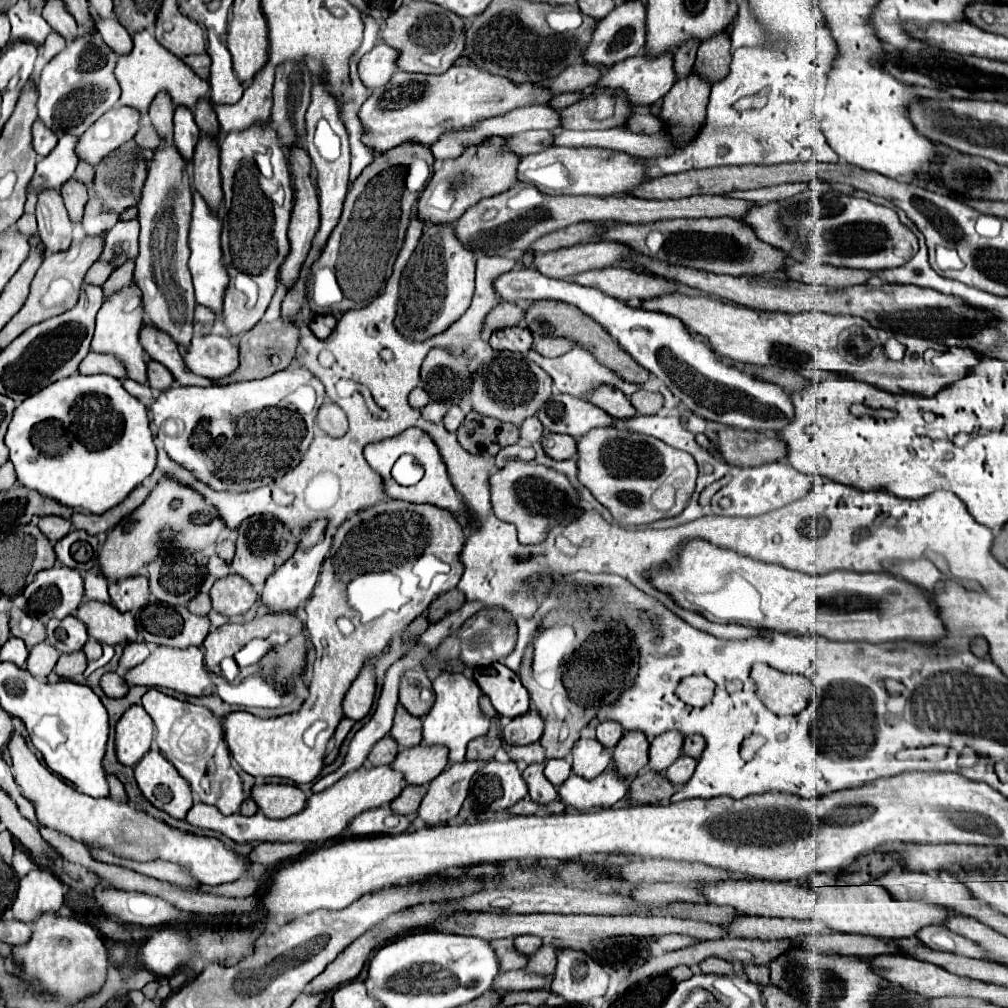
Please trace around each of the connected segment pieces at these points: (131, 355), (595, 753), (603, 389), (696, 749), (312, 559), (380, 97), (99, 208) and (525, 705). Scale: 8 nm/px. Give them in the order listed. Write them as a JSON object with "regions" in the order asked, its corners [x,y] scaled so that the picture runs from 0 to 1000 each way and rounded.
{"regions":[[[[130,283],[108,297],[104,297],[102,305],[96,311],[96,324],[94,324],[94,334],[90,338],[90,348],[94,350],[110,350],[112,354],[118,354],[122,362],[126,362],[126,372],[132,378],[144,380],[144,354],[142,354],[142,344],[138,342],[138,324],[144,320],[142,316],[142,301],[140,301],[140,289]]],[[[574,733],[568,739],[568,767],[588,773],[598,767],[606,755],[606,747],[592,733]]],[[[594,382],[594,386],[588,386],[588,390],[582,392],[582,396],[610,416],[624,416],[630,412],[630,404],[620,394],[620,390],[614,386],[606,386],[604,382]]],[[[686,729],[686,731],[680,731],[680,737],[678,737],[678,749],[682,751],[688,751],[688,753],[693,753],[695,747],[699,743],[699,733],[695,729]]],[[[322,517],[309,519],[305,529],[299,533],[299,541],[293,547],[293,551],[287,557],[283,557],[269,572],[265,572],[263,584],[259,588],[259,598],[269,608],[291,608],[295,602],[303,600],[303,596],[309,592],[313,576],[318,566],[318,559],[322,557],[324,547],[326,547],[326,541],[320,539],[320,535],[322,535],[320,529],[322,529]]],[[[449,64],[439,74],[394,70],[384,84],[368,90],[368,96],[356,110],[356,116],[364,126],[360,140],[372,150],[372,154],[402,140],[428,144],[428,140],[432,140],[436,132],[443,132],[443,128],[463,128],[463,124],[471,124],[471,120],[495,116],[507,108],[529,102],[545,102],[551,92],[547,94],[543,88],[535,88],[535,84],[537,82],[511,84],[499,76],[483,72],[481,68],[471,68],[471,64]]],[[[134,140],[124,142],[122,146],[118,146],[116,150],[112,150],[108,156],[102,158],[98,172],[94,174],[92,195],[88,197],[88,201],[84,205],[84,215],[82,215],[84,233],[92,235],[92,233],[100,233],[102,229],[108,229],[116,221],[118,209],[122,209],[124,205],[130,205],[138,199],[140,186],[142,186],[142,180],[146,176],[146,170],[144,170],[146,162],[144,160],[146,158],[140,152],[140,148],[134,144]]],[[[497,658],[471,664],[471,676],[499,711],[515,711],[525,705],[525,688],[517,674]]]]}

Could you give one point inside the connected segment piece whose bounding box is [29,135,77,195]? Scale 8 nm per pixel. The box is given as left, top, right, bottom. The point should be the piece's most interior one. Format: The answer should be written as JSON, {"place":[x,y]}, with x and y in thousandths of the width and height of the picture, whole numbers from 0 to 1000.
{"place":[51,171]}

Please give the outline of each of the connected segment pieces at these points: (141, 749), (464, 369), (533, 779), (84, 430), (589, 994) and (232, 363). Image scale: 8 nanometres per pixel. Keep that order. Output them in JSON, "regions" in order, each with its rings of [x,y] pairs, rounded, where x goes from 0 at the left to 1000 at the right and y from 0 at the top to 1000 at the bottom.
{"regions":[[[[130,699],[114,721],[114,745],[122,759],[134,759],[150,741],[152,715],[140,699]]],[[[436,344],[426,348],[418,364],[418,382],[426,390],[428,398],[447,402],[465,390],[469,382],[465,358],[465,350],[449,352],[443,346]]],[[[541,757],[525,759],[519,765],[519,773],[521,773],[523,781],[525,781],[527,795],[537,797],[537,799],[545,799],[545,797],[549,797],[553,793],[553,783],[543,775],[543,771],[539,769],[539,763],[541,763]]],[[[90,372],[66,374],[47,382],[39,390],[27,394],[13,412],[9,428],[5,432],[5,441],[9,445],[9,455],[15,461],[17,477],[27,483],[43,489],[45,493],[55,493],[61,501],[66,501],[74,507],[84,505],[86,509],[104,509],[110,503],[118,501],[144,473],[154,465],[156,445],[148,428],[148,416],[144,402],[128,392],[120,378],[110,372]]],[[[559,939],[553,945],[553,961],[547,983],[568,995],[582,995],[592,987],[600,987],[604,967],[580,943]]],[[[219,332],[191,334],[182,350],[184,364],[199,374],[217,376],[231,370],[237,362],[237,346]]]]}

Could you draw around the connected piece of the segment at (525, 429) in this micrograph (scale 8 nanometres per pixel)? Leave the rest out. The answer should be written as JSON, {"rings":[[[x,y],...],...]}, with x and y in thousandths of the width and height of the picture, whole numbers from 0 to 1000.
{"rings":[[[525,414],[523,418],[519,418],[519,422],[515,424],[517,428],[517,436],[523,439],[533,439],[539,432],[539,422],[533,414]]]}

